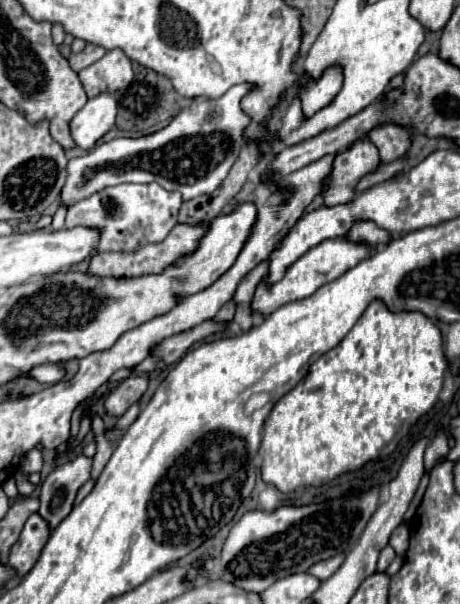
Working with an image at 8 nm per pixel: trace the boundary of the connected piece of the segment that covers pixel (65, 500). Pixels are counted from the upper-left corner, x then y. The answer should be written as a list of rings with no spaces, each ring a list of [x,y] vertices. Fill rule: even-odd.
[[[79,454],[77,458],[57,466],[41,486],[41,508],[39,514],[51,524],[51,528],[59,526],[63,518],[69,516],[73,510],[73,502],[77,490],[89,480],[91,476],[91,458]]]

